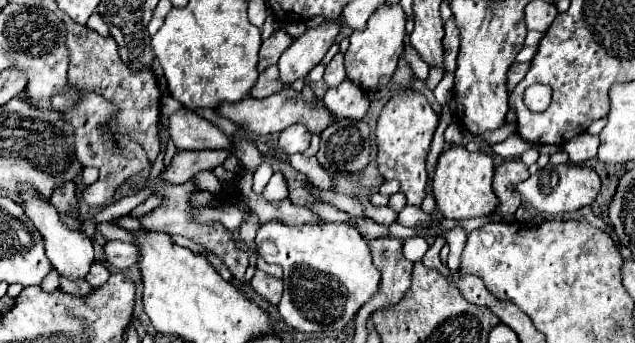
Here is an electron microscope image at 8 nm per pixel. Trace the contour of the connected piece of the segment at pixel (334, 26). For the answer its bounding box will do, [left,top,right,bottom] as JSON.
[280,19,342,85]

